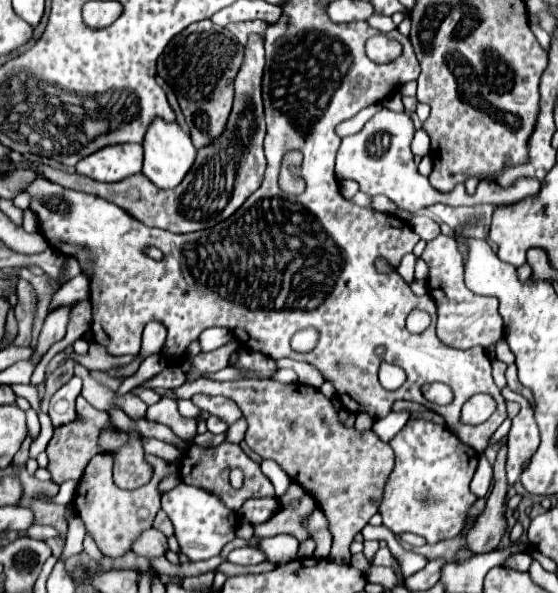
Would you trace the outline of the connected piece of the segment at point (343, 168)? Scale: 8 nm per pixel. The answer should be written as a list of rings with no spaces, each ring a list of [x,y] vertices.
[[[382,107],[368,125],[352,135],[350,139],[342,139],[342,145],[336,155],[336,175],[342,179],[354,179],[360,183],[360,191],[366,195],[386,195],[400,209],[416,213],[428,205],[444,203],[450,207],[458,205],[478,205],[478,203],[514,203],[514,199],[526,199],[526,195],[534,195],[538,191],[538,179],[516,179],[510,187],[500,187],[498,183],[482,181],[474,195],[466,195],[464,185],[456,185],[450,193],[436,191],[428,177],[422,177],[416,169],[414,155],[410,151],[410,143],[414,137],[414,123],[406,113],[394,113]]]

